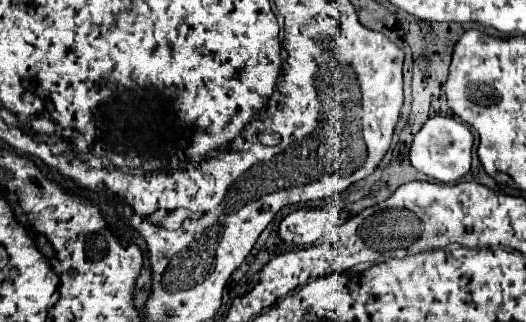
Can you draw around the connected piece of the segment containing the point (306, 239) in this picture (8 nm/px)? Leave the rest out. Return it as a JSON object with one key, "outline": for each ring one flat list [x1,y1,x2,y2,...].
{"outline":[[297,210,279,224,279,238,291,246,311,246,323,234,325,216,321,210]]}

